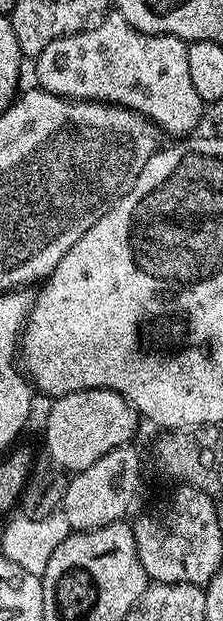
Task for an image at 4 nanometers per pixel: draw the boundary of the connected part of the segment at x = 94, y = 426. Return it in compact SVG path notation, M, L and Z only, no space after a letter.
M88 389L73 391L67 395L57 396L53 400L50 412L46 415L46 451L50 454L49 462L53 466L67 472L77 473L88 469L88 465L96 465L104 453L112 453L112 449L127 446L140 424L140 416L133 405L120 393L108 389Z

